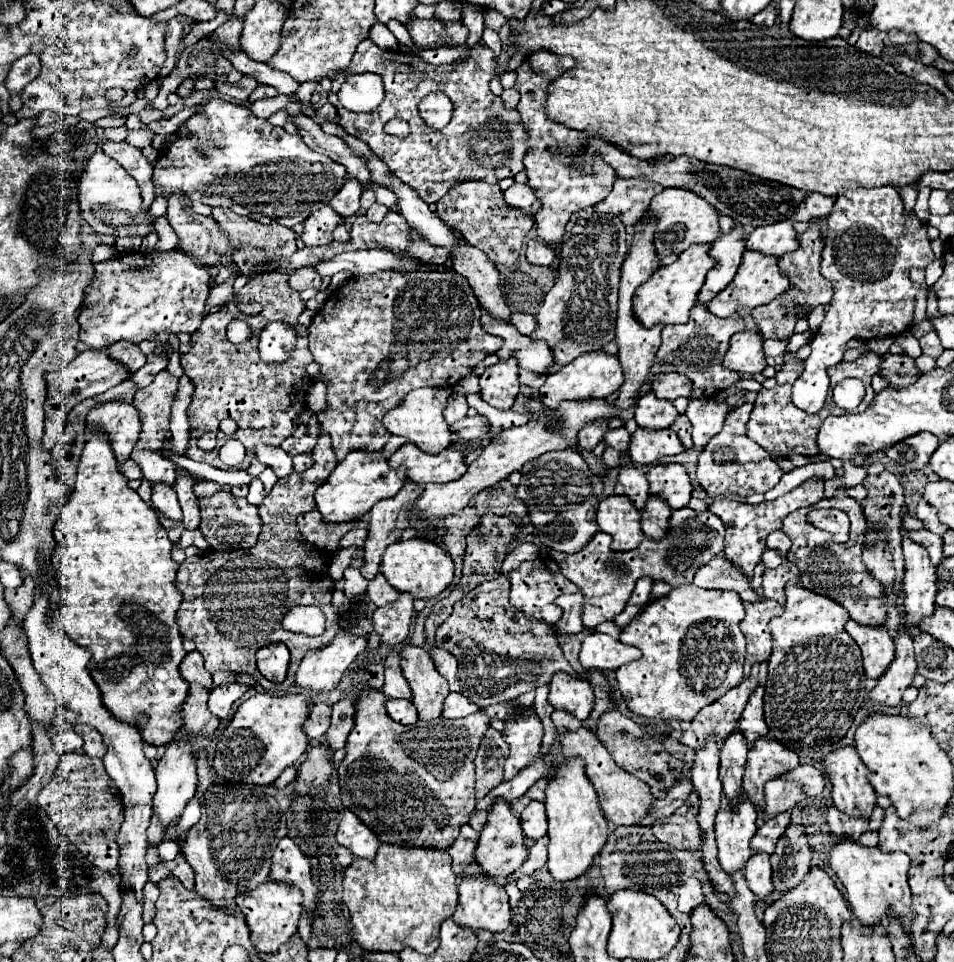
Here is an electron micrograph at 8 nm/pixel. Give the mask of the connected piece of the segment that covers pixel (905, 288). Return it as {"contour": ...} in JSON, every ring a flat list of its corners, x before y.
{"contour":[[856,188,836,196,822,252,822,276,832,282,834,298,810,342,812,354,804,360,804,370,792,386,792,402,800,410,816,414,824,406,830,386,826,370,842,360,848,340,894,338,914,324,916,294,922,288,928,290,928,286,912,282,908,272,912,266,924,268,932,260,934,252,926,236,926,224,914,212,904,210,904,200,896,188]]}

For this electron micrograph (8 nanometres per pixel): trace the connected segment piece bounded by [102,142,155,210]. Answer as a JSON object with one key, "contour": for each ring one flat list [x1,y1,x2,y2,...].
{"contour":[[104,142,102,150,110,158,114,158,138,182,142,200,148,202,148,205,144,205,144,210,149,209,155,199,155,187,152,183,153,168,152,164,142,156,142,150,126,142]]}

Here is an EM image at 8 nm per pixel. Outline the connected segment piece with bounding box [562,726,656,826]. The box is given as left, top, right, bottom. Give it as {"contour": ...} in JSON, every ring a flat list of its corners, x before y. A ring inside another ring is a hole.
{"contour":[[580,726,576,732,566,732,566,736,562,736,562,754,564,754,564,758,570,758,570,756,584,758,586,776,594,784,600,806,602,806,602,812,610,822,630,826,630,824,640,824,640,820,646,814,650,814,650,808,656,802,656,798,652,796,650,786,646,782,638,780,636,776,632,776,630,772,622,770,620,766,616,766,594,732,590,732,584,726]]}

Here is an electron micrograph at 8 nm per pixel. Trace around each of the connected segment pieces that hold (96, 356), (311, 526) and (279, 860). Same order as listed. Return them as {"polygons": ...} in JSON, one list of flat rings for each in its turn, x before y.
{"polygons":[[[86,350,86,352,80,352,70,364,66,364,62,370,58,372,48,372,46,374,46,382,48,382,48,396,46,396,46,402,44,402,44,412,46,412,46,420,44,420,44,448,46,450,52,450,56,440,60,438,62,434,62,418,82,400,86,398,92,398,92,396,98,396,102,392,106,392,108,388,112,386,118,386,122,380,128,380,130,378,130,370,110,358,106,352,100,352,100,350]],[[312,510,312,512,300,514,296,522,298,522,300,534,306,538,306,542,318,546,320,550,334,552,334,550,338,550,342,536,346,532,350,532,352,528,360,528,364,520,366,518,350,520,350,522,344,522,344,524,328,524,328,522,322,520,318,510]],[[284,836,274,854,272,854,272,870,270,870,272,880,282,880,296,884,302,894,304,894,304,906,312,912,316,912,316,886,312,882,310,874,310,862,302,854,302,850,292,842,292,838]]]}

